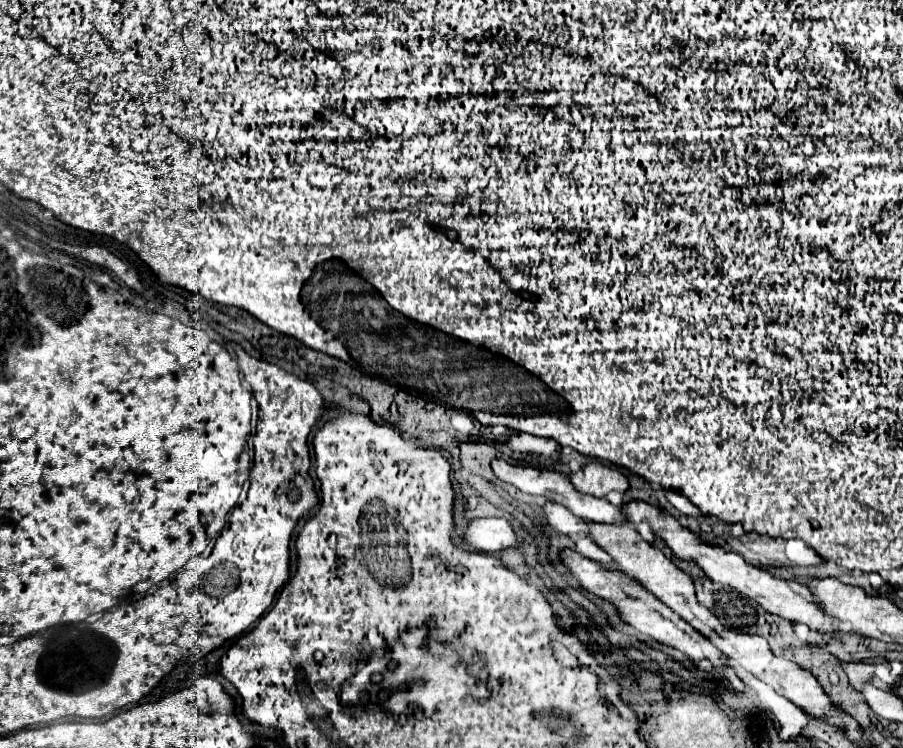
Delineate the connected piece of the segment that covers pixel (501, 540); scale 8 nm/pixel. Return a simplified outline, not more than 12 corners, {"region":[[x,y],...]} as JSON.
{"region":[[472,519],[466,543],[498,553],[522,543],[508,519]]}

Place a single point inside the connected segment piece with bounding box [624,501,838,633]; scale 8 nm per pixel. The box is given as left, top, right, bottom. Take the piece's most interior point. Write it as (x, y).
(787, 600)

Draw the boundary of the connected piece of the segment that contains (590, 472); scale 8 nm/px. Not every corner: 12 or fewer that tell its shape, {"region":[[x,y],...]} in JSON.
{"region":[[588,463],[570,481],[580,493],[604,497],[630,487],[622,471]]}

